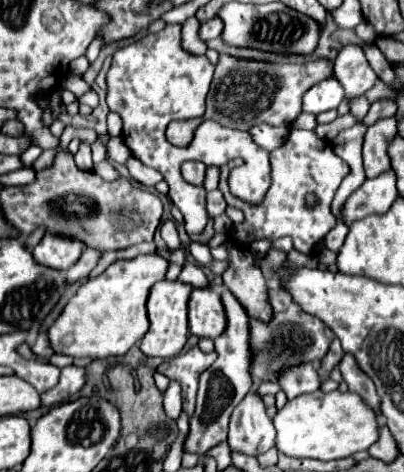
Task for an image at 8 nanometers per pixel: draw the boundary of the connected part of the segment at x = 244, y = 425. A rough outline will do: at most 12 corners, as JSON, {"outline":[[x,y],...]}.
{"outline":[[255,389],[231,415],[229,445],[247,455],[275,445]]}

